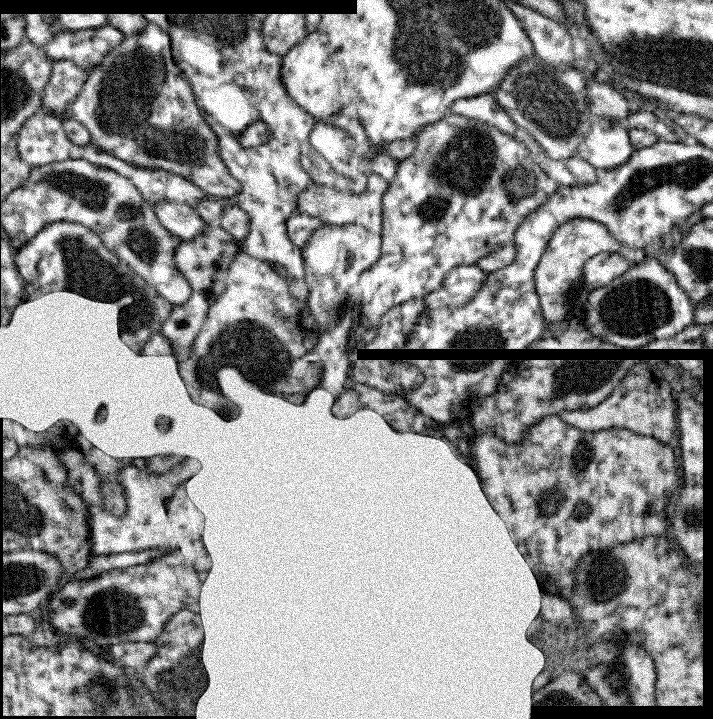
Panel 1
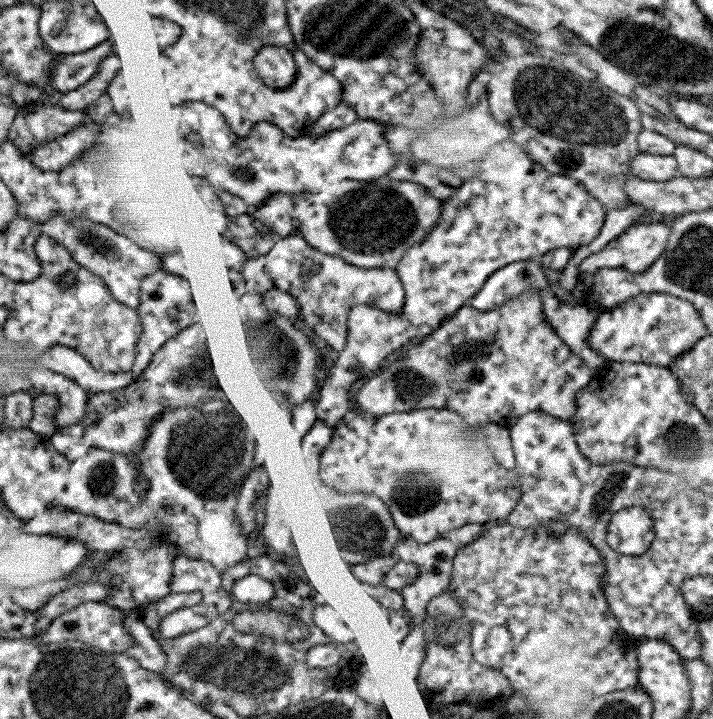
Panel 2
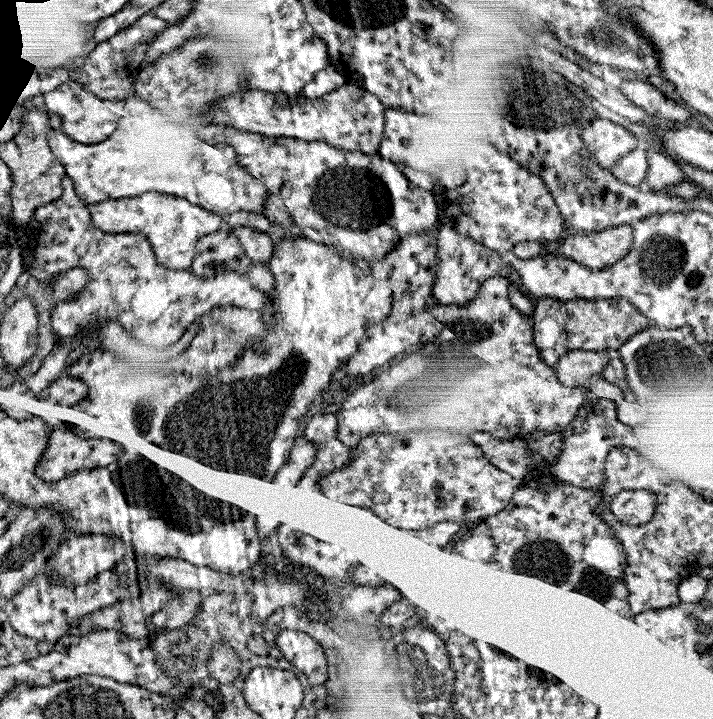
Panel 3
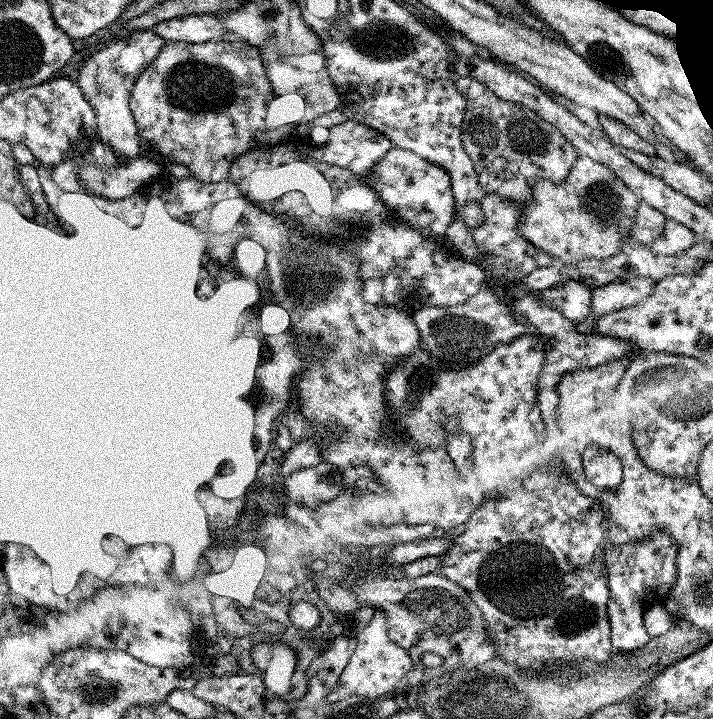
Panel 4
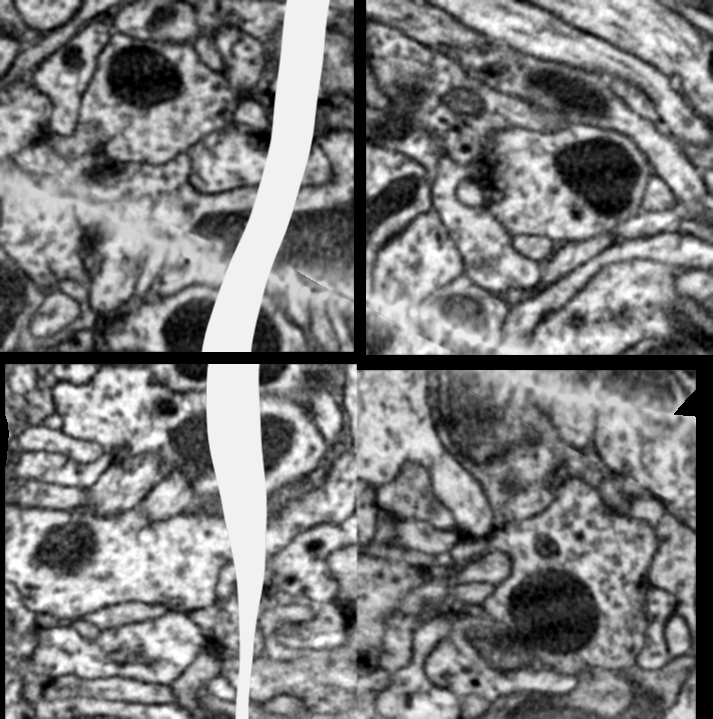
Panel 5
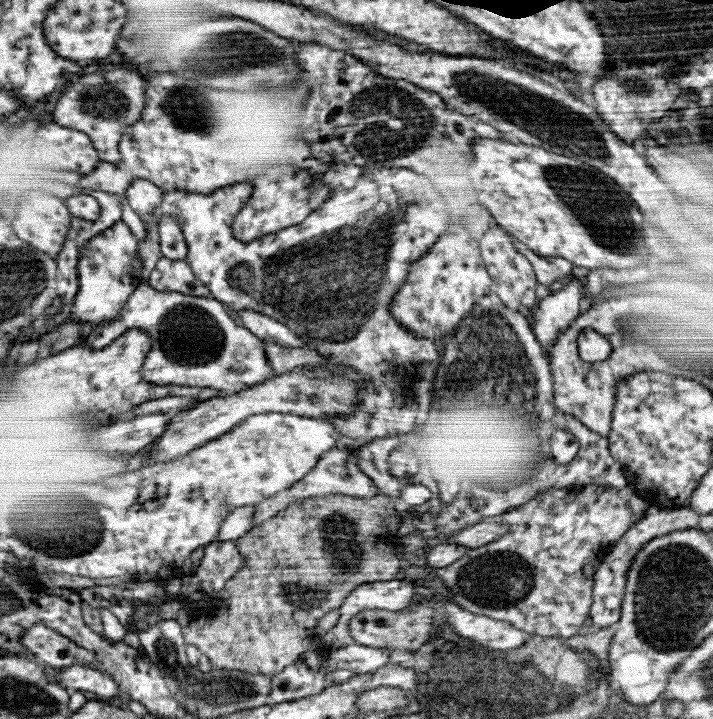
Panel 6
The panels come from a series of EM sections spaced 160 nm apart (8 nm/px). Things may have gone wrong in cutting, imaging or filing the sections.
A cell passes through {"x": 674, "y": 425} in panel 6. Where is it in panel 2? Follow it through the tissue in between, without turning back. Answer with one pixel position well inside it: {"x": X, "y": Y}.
{"x": 705, "y": 372}

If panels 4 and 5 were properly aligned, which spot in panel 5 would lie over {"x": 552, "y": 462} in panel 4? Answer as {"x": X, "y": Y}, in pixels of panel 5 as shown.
{"x": 573, "y": 495}

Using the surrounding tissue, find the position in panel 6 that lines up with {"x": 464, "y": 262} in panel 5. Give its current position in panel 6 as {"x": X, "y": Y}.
{"x": 493, "y": 266}

